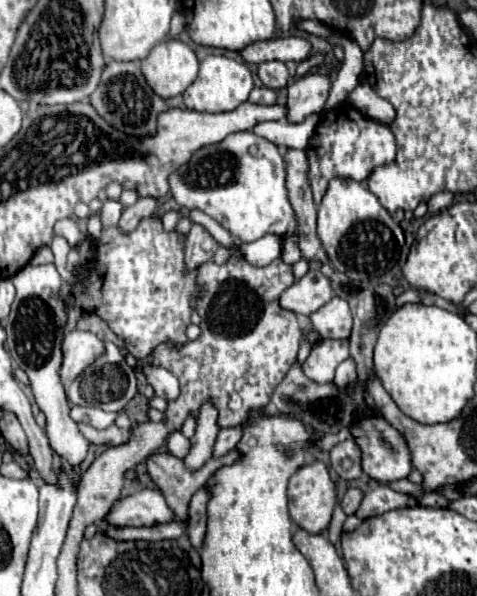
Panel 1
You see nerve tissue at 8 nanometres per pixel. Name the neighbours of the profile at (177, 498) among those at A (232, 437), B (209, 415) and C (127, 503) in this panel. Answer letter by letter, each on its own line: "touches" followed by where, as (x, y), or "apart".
A: touches (224, 454)
B: touches (195, 469)
C: touches (166, 502)

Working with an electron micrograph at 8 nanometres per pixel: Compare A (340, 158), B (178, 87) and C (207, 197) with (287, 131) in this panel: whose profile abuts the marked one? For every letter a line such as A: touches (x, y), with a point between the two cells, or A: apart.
A: touches (312, 132)
B: apart
C: touches (267, 139)

